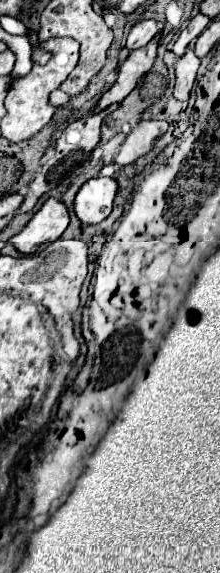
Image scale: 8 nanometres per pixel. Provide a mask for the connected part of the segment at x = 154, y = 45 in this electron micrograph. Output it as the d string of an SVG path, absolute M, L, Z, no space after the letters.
M158 33L158 35L150 41L150 45L146 45L146 47L142 47L142 49L136 49L136 51L130 51L128 59L120 65L116 83L112 85L112 89L108 89L108 91L102 95L102 99L100 99L100 103L94 107L94 111L100 111L100 109L104 109L104 107L110 107L112 103L120 103L120 101L136 87L138 79L152 69L152 65L154 65L154 61L156 61L156 51L158 51L160 39L162 39L162 33Z

